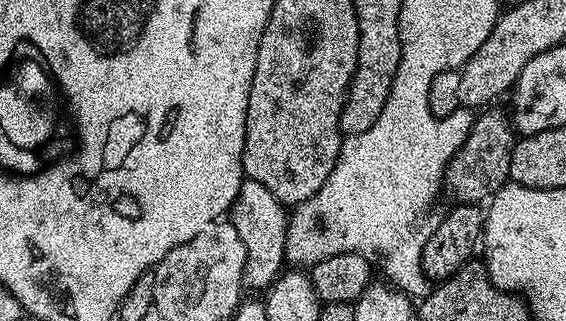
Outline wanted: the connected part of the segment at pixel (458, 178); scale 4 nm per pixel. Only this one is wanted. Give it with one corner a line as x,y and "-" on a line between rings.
489,108
487,111
489,113
484,113
481,117
477,116
475,120
473,120
472,126
470,127
470,131
466,135
466,139
462,143
462,147
457,151
456,154
448,160
448,166
446,167
446,171
444,172
444,183
443,188
446,190
446,193
449,193
453,198
451,199
456,203
484,203
491,199
499,189
504,188
506,182
509,180
508,172
510,171
510,155
512,154
512,148
516,146
516,142
518,140
517,134
514,132
512,127
512,122
510,120
509,114
507,112
499,113
498,110

